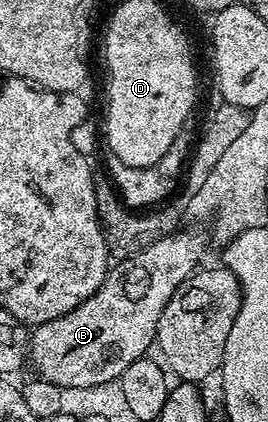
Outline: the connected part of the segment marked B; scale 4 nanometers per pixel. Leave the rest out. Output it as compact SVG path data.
M177 229L154 244L142 248L137 254L119 259L109 269L104 283L94 296L87 298L78 308L66 312L66 316L58 316L58 320L50 320L46 324L35 327L31 331L32 339L26 342L26 358L39 377L50 384L60 386L65 392L71 390L92 390L95 386L104 386L107 382L115 383L134 364L134 360L145 357L148 349L153 349L156 341L156 329L160 323L166 304L174 296L174 292L197 269L200 257L204 254L204 238L196 230Z

